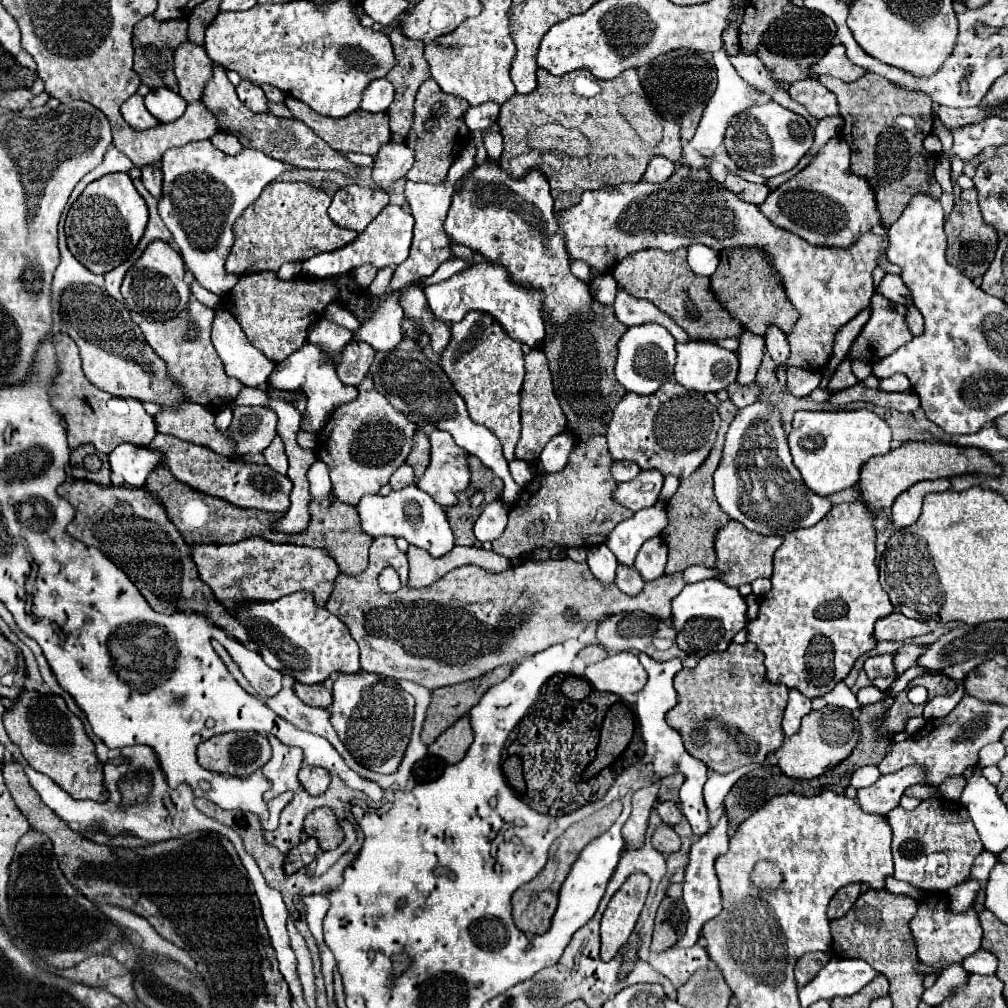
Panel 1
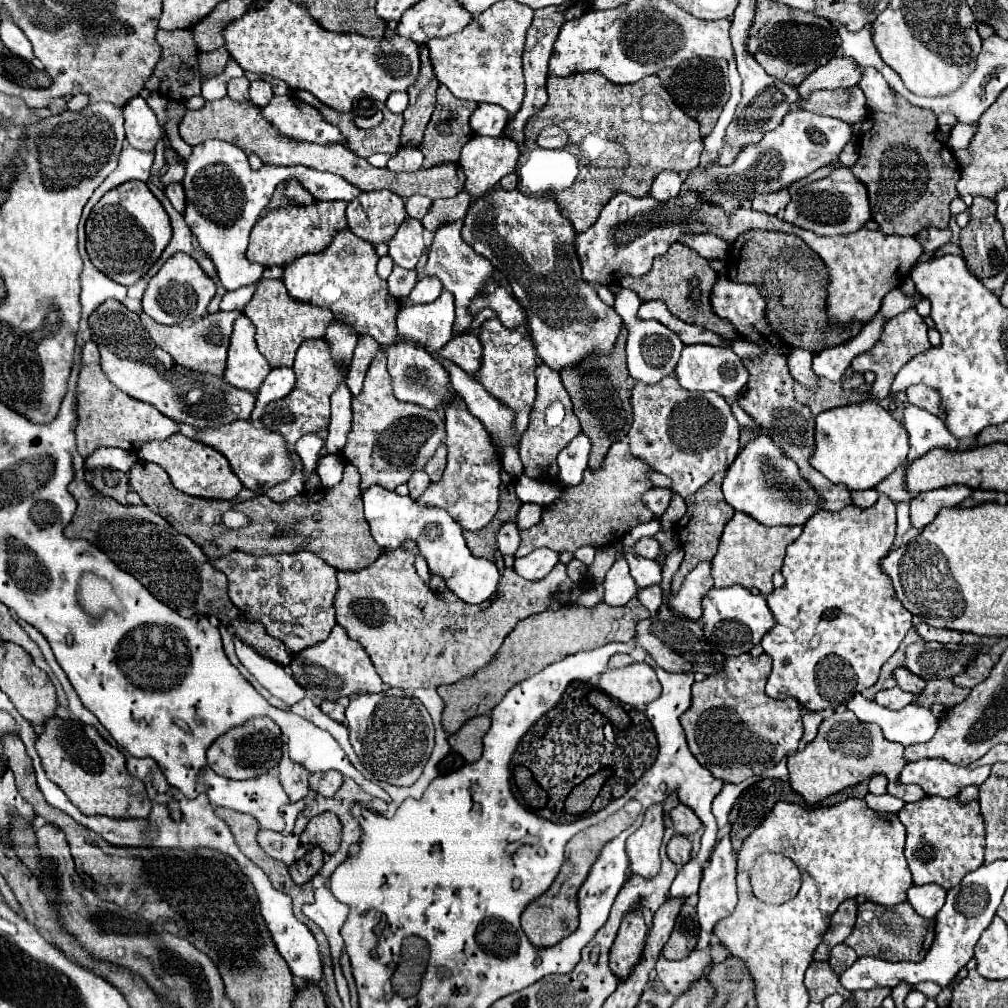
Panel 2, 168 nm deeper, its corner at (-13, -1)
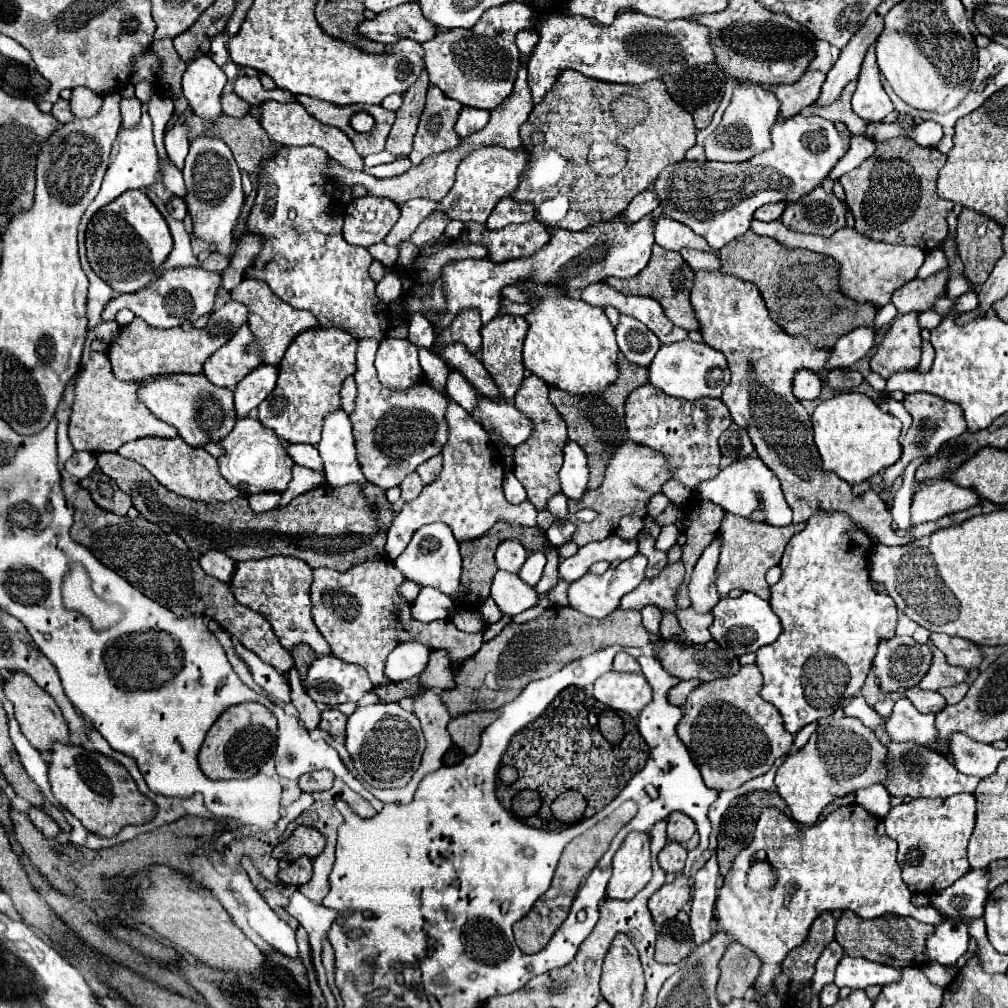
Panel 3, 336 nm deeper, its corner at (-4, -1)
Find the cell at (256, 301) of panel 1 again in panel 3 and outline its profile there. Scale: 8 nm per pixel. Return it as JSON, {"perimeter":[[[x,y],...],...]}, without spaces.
{"perimeter":[[[245,277],[233,291],[231,291],[231,299],[237,301],[237,303],[243,303],[247,309],[249,309],[249,319],[247,319],[247,325],[255,337],[255,345],[257,345],[257,351],[263,359],[263,363],[267,365],[279,365],[279,361],[283,359],[289,343],[303,331],[307,329],[317,329],[319,327],[319,321],[313,313],[309,311],[299,311],[299,309],[293,309],[291,305],[287,305],[285,301],[281,301],[273,291],[271,287],[265,283],[265,281],[259,281],[255,277]]]}

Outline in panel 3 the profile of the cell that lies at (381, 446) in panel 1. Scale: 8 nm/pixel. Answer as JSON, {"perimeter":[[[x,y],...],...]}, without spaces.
{"perimeter":[[[373,339],[359,341],[355,371],[357,399],[349,419],[353,423],[357,461],[365,479],[381,489],[389,489],[401,485],[401,481],[429,457],[441,453],[447,443],[445,399],[441,399],[441,395],[437,395],[427,383],[419,383],[407,393],[395,393],[383,387],[373,367],[377,347],[379,343]]]}

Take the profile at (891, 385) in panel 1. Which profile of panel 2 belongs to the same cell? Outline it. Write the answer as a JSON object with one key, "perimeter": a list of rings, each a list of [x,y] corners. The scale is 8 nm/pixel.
{"perimeter":[[[912,385],[912,387],[906,391],[906,395],[908,395],[908,403],[930,411],[932,415],[940,417],[942,421],[946,419],[946,415],[942,415],[940,395],[938,395],[938,391],[932,391],[932,387],[926,387],[926,385]]]}

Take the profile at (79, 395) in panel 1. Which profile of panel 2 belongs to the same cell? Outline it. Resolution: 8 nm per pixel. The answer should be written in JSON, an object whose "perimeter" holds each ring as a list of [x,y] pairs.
{"perimeter":[[[88,341],[82,347],[82,371],[78,379],[78,425],[76,425],[76,441],[82,457],[88,457],[100,447],[120,447],[126,451],[138,451],[142,443],[150,439],[168,439],[178,433],[178,425],[162,415],[156,407],[132,399],[118,387],[114,387],[104,371],[100,369],[100,353],[98,347]]]}

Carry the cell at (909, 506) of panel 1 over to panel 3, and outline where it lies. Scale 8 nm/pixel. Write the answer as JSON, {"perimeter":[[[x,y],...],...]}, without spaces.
{"perimeter":[[[935,479],[931,485],[915,491],[911,501],[911,523],[937,521],[943,515],[963,511],[979,503],[979,495],[973,489],[959,487],[947,479]]]}

